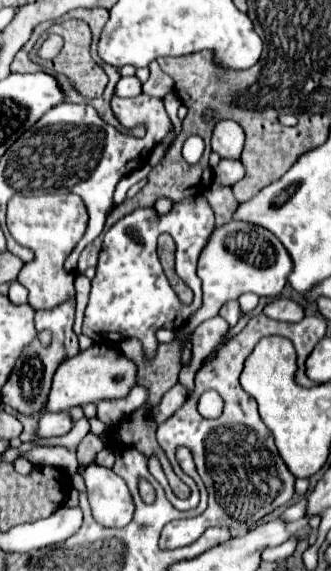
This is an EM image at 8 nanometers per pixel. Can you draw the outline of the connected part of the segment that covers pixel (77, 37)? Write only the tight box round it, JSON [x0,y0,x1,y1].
[33,20,107,98]

